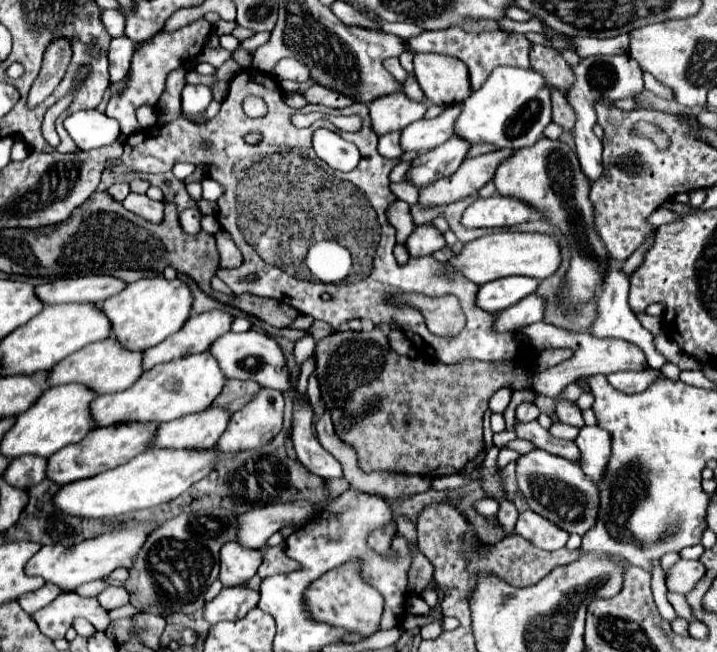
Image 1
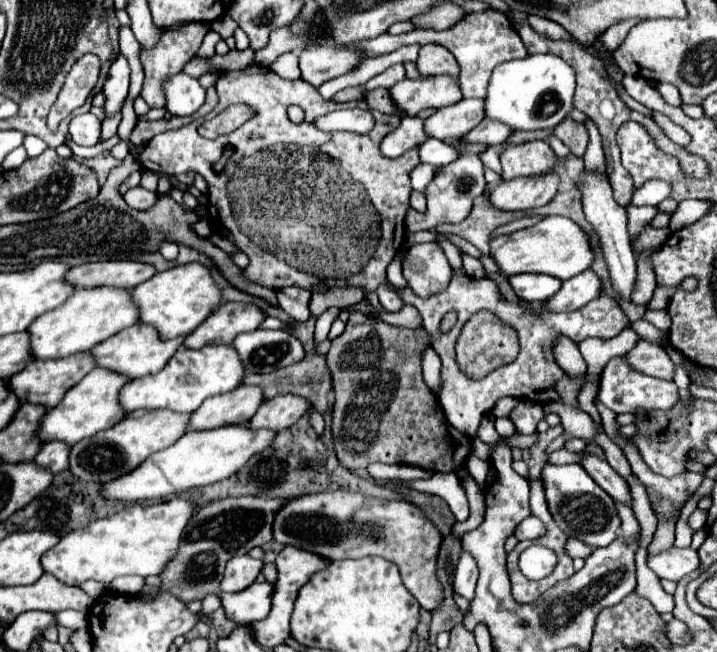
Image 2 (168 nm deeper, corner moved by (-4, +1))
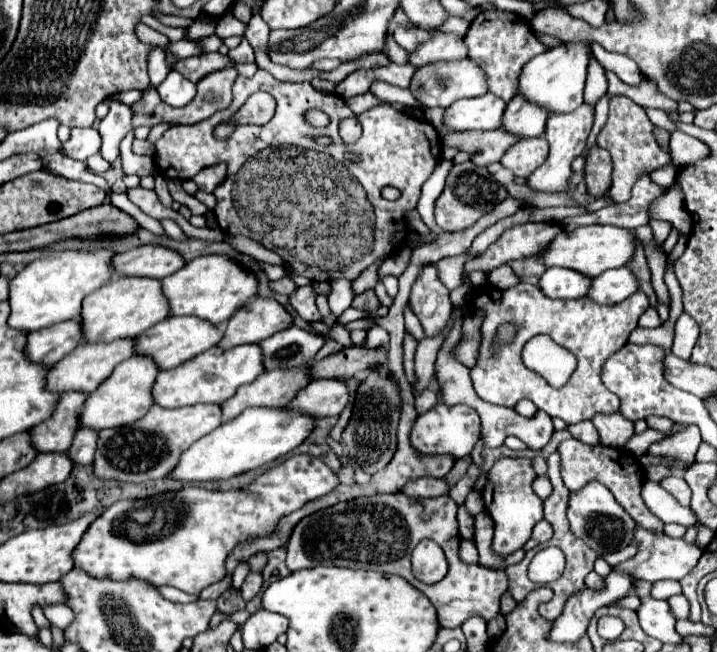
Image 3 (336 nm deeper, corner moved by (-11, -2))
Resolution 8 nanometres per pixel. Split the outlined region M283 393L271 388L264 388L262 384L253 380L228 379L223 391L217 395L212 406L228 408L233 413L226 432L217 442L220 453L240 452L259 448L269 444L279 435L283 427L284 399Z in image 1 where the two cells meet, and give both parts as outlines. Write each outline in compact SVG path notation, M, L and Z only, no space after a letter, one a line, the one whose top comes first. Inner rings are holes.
M228 379L225 381L223 391L217 395L212 406L228 408L231 413L235 413L242 410L246 404L250 404L251 400L257 397L262 388L262 384L257 381Z
M263 387L259 394L257 394L257 397L251 400L250 404L246 404L242 410L233 413L226 432L217 442L220 453L250 450L272 442L279 435L283 427L283 409L285 404L283 395L278 390Z

